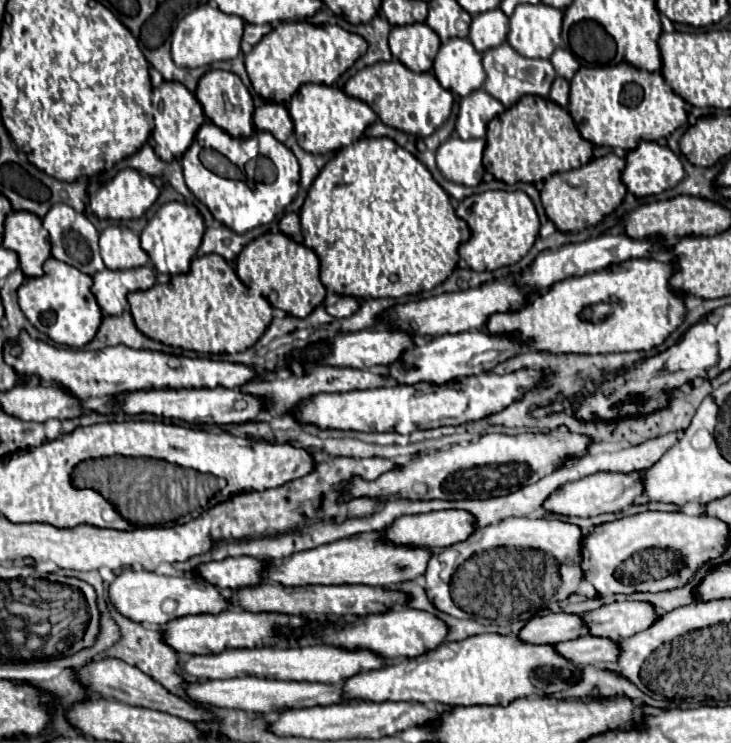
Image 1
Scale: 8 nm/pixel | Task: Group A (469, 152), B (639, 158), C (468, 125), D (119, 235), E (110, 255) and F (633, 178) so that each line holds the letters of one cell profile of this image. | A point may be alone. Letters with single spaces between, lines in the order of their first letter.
A
B F
C
D E

